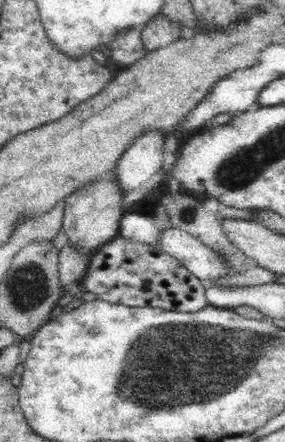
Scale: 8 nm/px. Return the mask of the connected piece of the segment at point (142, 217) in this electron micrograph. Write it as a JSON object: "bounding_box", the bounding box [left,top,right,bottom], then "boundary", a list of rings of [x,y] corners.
{"bounding_box":[118,212,161,246],"boundary":[[[125,212],[120,219],[118,235],[152,246],[161,237],[161,225],[152,215]]]}

